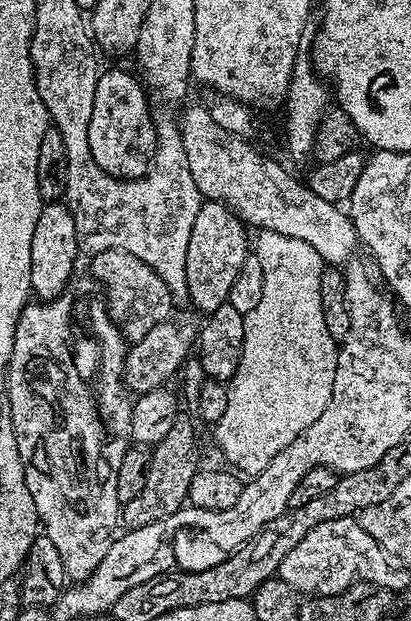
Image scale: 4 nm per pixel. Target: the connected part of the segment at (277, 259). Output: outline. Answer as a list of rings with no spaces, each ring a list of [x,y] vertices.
[[[261,230],[259,231],[258,237],[260,239],[257,242],[255,239],[254,242],[254,256],[262,264],[262,276],[264,277],[262,280],[262,300],[258,303],[258,308],[254,308],[254,312],[244,315],[242,360],[238,360],[238,368],[234,372],[232,379],[227,383],[228,399],[226,400],[226,412],[222,415],[222,420],[218,420],[214,424],[216,442],[220,445],[220,450],[224,453],[225,460],[229,462],[225,463],[233,471],[239,472],[244,476],[260,474],[262,468],[266,468],[266,464],[270,464],[270,460],[274,460],[274,456],[278,456],[278,452],[282,452],[282,448],[286,448],[295,438],[302,436],[302,432],[306,432],[306,428],[310,428],[310,424],[314,424],[314,420],[318,420],[318,416],[322,416],[322,412],[326,412],[326,404],[330,404],[330,400],[332,399],[334,372],[336,371],[336,355],[338,353],[338,343],[332,339],[329,330],[326,328],[324,301],[322,300],[322,272],[326,269],[326,263],[322,256],[310,244],[306,244],[304,240],[284,236],[279,232]]]

